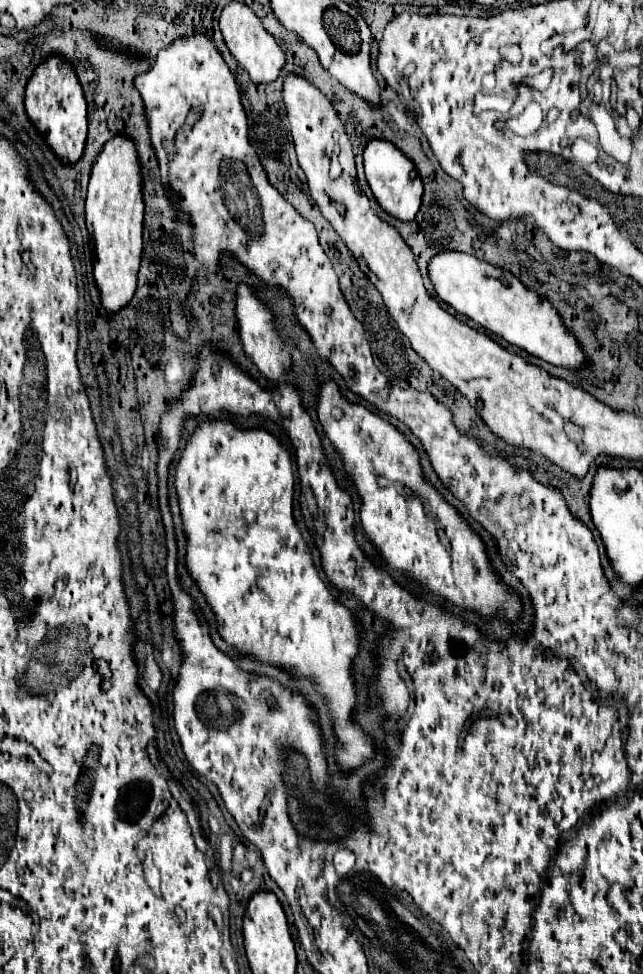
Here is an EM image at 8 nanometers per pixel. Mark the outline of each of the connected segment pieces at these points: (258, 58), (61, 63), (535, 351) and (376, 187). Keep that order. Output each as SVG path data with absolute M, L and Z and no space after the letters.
M243 1L227 3L221 11L219 27L221 27L223 39L225 39L231 55L249 73L253 83L273 83L279 77L279 71L285 65L285 55L279 49L279 45L275 43L275 39L265 31L259 17L251 11L249 5L245 5Z
M49 55L33 73L27 83L25 109L39 133L49 141L51 149L63 163L75 163L83 155L87 141L87 99L77 79L75 67L61 59L61 55Z
M457 251L437 253L429 261L427 269L429 269L429 281L437 297L449 307L453 307L457 313L473 319L477 325L503 337L507 343L513 343L551 365L561 365L571 369L585 365L583 351L579 349L575 337L565 331L553 305L547 301L537 303L533 299L533 293L529 293L515 275L497 269L485 261L479 261L473 255Z
M385 139L367 141L365 151L363 151L363 165L365 165L367 183L369 183L375 199L379 201L381 209L395 219L413 221L419 211L421 195L423 195L421 177L417 175L415 165L393 143L389 143Z

